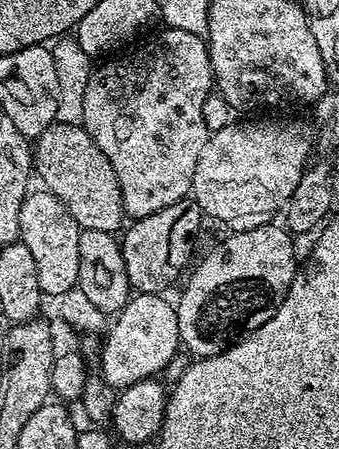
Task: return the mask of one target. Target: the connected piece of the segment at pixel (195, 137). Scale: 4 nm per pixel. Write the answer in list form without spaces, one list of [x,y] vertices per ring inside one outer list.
[[[164,27],[162,31],[140,48],[127,50],[132,52],[124,51],[114,58],[104,59],[100,63],[104,64],[92,71],[89,86],[85,86],[82,126],[112,163],[120,183],[124,213],[131,218],[165,210],[165,206],[173,206],[173,202],[190,193],[197,160],[209,137],[202,113],[207,96],[213,92],[207,41],[197,34],[189,34],[189,30]]]

